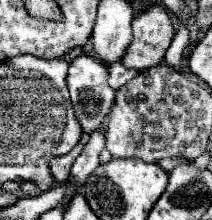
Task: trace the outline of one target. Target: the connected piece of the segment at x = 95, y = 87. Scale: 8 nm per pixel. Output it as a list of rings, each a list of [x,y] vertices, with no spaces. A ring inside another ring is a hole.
[[[78,55],[68,69],[68,89],[82,131],[98,131],[116,97],[108,85],[108,69],[88,55]]]

